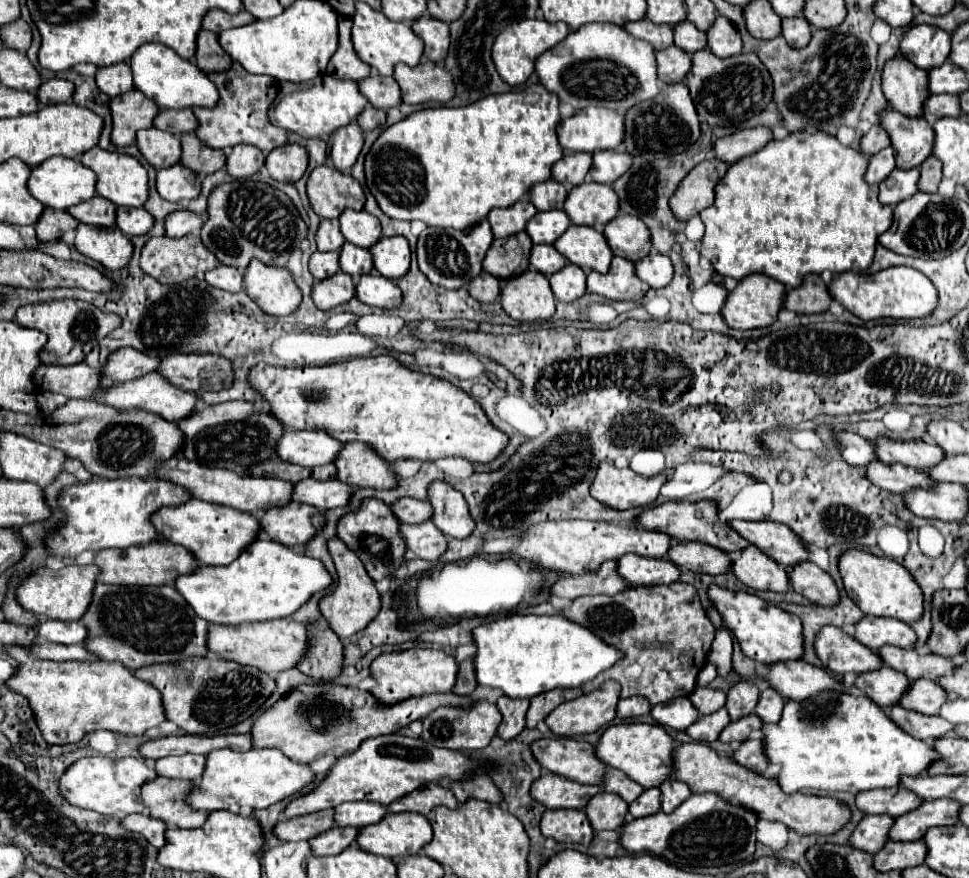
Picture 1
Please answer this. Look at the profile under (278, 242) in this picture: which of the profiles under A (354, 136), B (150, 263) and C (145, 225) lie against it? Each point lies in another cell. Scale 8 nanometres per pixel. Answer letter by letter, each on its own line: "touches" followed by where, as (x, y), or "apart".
A: apart
B: touches (208, 248)
C: apart

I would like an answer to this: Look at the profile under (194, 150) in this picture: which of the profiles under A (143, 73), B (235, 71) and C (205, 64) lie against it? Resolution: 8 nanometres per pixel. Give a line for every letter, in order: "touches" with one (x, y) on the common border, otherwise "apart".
A: apart
B: touches (207, 145)
C: apart

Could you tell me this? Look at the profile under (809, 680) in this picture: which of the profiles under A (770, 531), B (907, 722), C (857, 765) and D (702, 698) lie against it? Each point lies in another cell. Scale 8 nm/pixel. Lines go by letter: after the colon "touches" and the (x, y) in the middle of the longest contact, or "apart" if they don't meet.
A: apart
B: apart
C: touches (816, 695)
D: apart

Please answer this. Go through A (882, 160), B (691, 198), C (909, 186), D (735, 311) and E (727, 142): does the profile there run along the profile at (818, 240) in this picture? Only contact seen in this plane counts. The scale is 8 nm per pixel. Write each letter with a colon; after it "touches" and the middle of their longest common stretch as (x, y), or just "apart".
A: touches (864, 178)
B: touches (714, 191)
C: touches (882, 202)
D: touches (767, 276)
E: touches (750, 154)

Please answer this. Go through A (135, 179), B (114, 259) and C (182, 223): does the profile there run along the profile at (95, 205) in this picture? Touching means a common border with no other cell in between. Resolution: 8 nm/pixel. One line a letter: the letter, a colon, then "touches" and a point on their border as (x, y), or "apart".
A: touches (106, 198)
B: touches (95, 225)
C: apart

